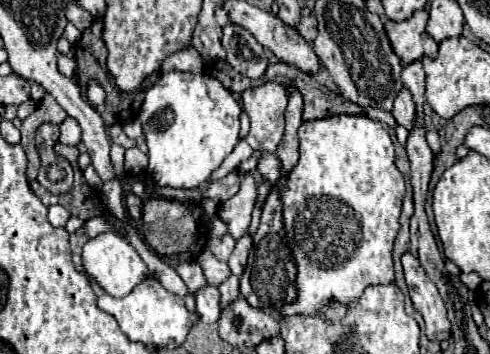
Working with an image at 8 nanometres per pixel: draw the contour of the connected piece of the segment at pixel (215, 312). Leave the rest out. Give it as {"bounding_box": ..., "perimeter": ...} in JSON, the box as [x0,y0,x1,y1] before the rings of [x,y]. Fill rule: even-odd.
{"bounding_box":[196,287,220,323],"perimeter":[[[204,287],[196,293],[196,313],[202,323],[216,323],[220,317],[220,293],[216,287]]]}

